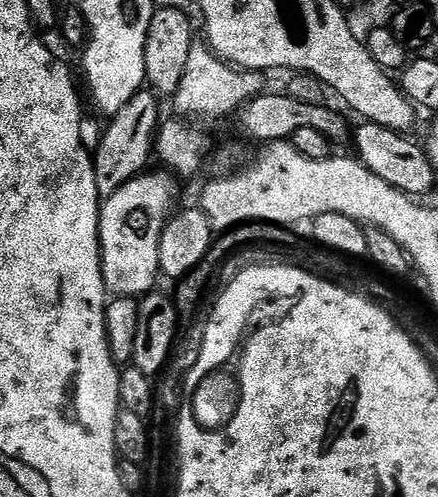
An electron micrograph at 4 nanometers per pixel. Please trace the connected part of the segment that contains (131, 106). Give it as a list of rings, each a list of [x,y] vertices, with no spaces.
[[[143,90],[136,93],[132,102],[124,106],[116,115],[109,117],[106,133],[98,144],[98,149],[93,149],[94,173],[96,174],[96,190],[99,197],[105,198],[116,194],[120,186],[130,180],[143,175],[147,171],[146,163],[152,160],[156,152],[156,137],[163,119],[162,112],[158,109],[159,97],[153,91]]]

